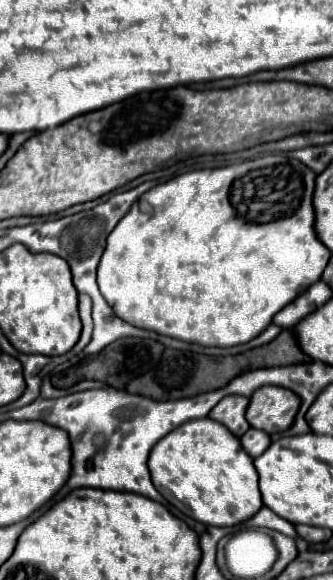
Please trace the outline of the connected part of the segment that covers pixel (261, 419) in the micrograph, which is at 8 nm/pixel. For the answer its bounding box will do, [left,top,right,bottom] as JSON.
[247,386,299,434]

